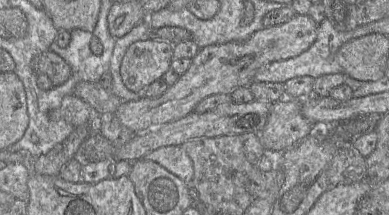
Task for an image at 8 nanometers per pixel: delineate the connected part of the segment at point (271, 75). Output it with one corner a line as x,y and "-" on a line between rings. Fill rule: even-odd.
326,21
318,24
315,42
303,53
286,60
274,61
260,67
254,81
285,83
300,76
317,78
325,74
343,73
336,53
346,42
352,40
352,32
338,34

